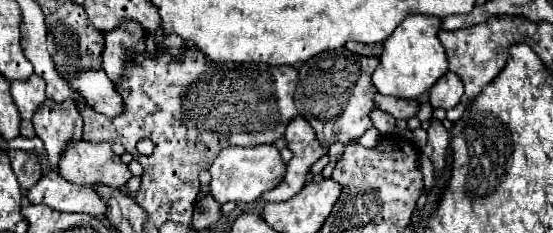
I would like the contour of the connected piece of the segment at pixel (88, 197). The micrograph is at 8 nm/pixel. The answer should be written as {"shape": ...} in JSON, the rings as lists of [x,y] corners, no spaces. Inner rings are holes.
{"shape":[[[58,171],[42,175],[38,183],[28,189],[26,197],[30,203],[44,203],[50,209],[66,213],[90,213],[94,217],[106,213],[106,205],[96,189],[88,189],[88,185],[72,185],[72,181],[64,181]]]}

